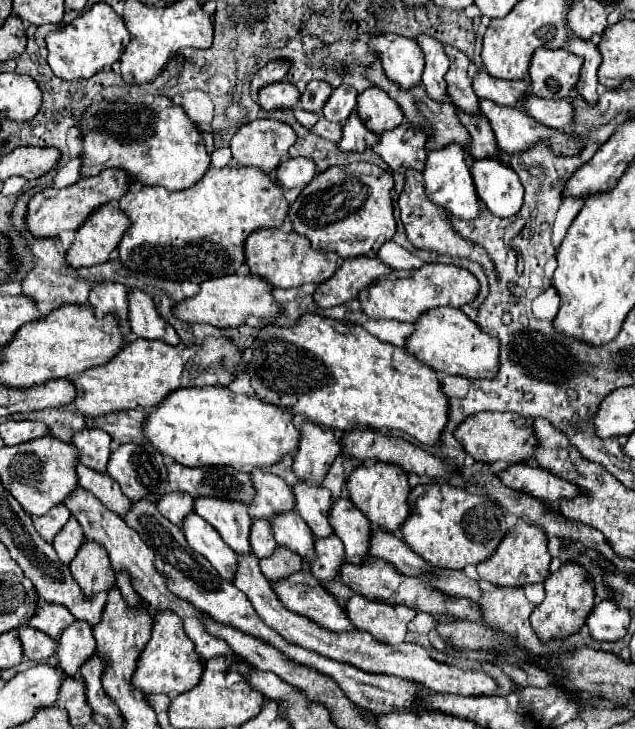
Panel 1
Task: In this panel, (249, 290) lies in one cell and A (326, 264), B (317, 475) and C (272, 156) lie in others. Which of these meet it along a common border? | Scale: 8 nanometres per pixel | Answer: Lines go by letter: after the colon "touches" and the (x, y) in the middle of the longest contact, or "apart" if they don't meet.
A: touches (263, 279)
B: apart
C: apart

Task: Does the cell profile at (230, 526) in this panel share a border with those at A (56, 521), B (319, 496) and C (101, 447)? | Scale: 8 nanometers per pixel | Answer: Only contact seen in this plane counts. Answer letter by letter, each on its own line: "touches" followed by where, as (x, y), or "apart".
A: apart
B: apart
C: apart

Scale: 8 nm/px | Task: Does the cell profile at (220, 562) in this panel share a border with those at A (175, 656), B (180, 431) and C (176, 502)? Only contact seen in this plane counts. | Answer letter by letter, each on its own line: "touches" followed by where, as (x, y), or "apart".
A: apart
B: apart
C: touches (184, 518)

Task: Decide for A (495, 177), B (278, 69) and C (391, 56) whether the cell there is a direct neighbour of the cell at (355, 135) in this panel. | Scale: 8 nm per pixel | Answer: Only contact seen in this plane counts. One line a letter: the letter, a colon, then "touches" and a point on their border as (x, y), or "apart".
A: apart
B: apart
C: apart

